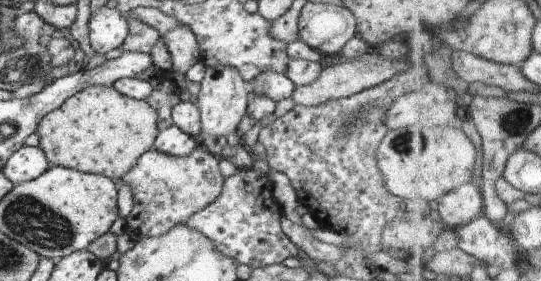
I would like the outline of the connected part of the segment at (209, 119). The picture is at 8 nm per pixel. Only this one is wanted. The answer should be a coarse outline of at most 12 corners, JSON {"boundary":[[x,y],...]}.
{"boundary":[[207,67],[196,102],[207,135],[226,137],[247,114],[234,67]]}

